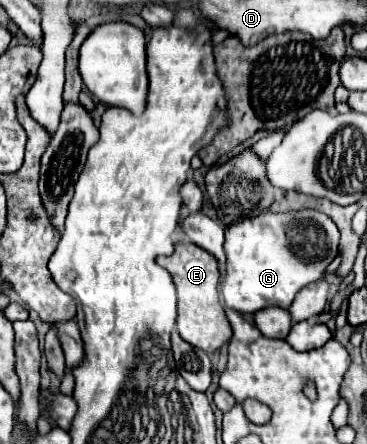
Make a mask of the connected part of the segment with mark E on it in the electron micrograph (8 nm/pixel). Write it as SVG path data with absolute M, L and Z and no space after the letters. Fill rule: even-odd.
M178 242L172 256L158 256L156 262L166 268L176 284L178 292L178 320L176 330L188 344L202 348L204 352L214 352L232 338L232 328L226 312L218 300L218 262L210 252L190 242Z

